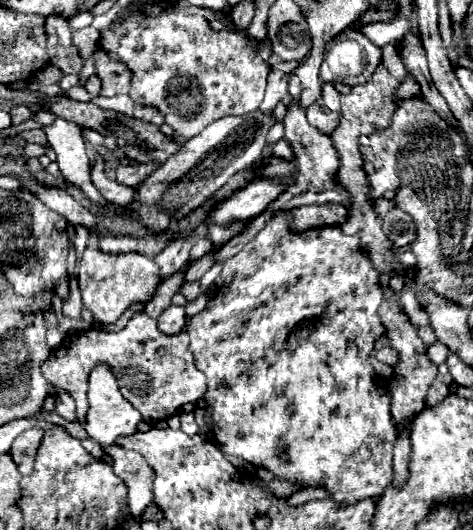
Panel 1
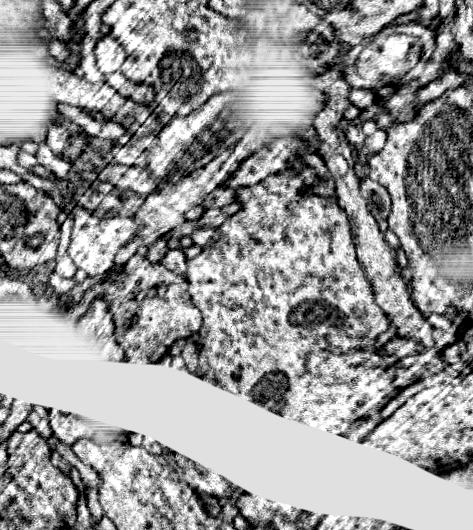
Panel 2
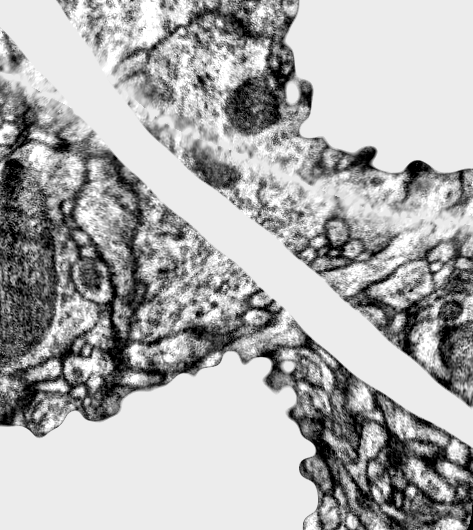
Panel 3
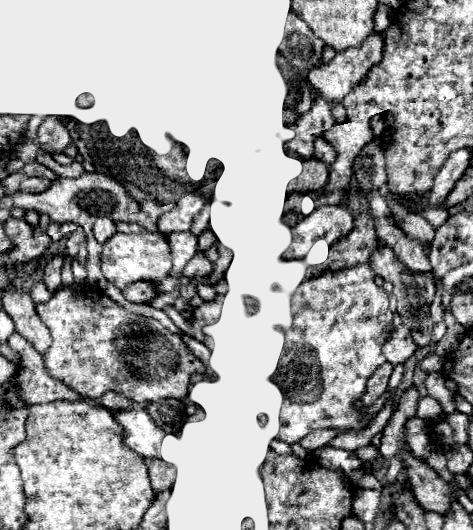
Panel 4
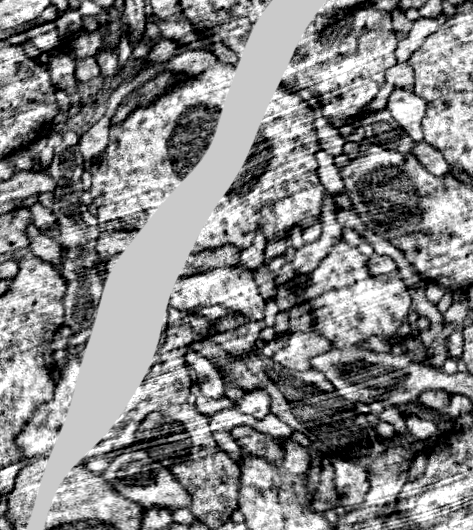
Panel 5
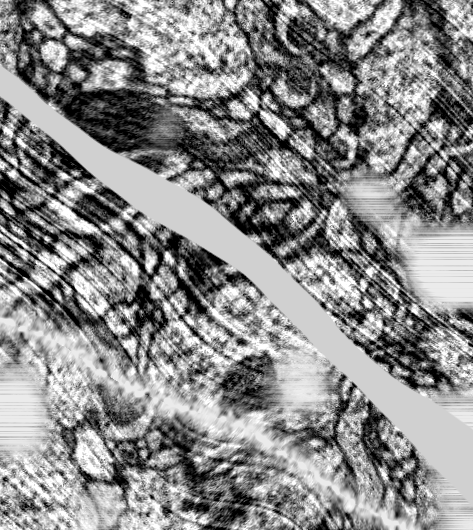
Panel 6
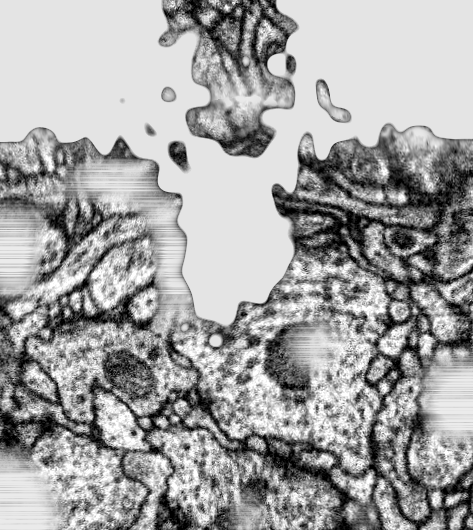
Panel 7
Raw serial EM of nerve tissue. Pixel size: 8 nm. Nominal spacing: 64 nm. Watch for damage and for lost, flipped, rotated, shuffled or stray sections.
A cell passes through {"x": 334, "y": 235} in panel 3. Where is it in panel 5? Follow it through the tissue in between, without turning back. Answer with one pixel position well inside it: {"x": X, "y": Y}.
{"x": 382, "y": 266}

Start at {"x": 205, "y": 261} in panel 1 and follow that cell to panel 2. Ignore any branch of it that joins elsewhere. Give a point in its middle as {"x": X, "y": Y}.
{"x": 186, "y": 229}

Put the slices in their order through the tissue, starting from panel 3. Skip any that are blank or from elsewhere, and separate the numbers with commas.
3, 2, 1, 7, 6, 4, 5

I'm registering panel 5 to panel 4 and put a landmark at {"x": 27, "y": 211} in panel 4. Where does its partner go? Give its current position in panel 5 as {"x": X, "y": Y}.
{"x": 441, "y": 371}

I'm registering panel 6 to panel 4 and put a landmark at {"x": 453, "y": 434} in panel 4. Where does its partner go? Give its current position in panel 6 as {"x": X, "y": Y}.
{"x": 394, "y": 439}

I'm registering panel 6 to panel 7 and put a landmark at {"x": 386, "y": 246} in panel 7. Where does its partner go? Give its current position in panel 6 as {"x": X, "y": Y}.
{"x": 351, "y": 224}

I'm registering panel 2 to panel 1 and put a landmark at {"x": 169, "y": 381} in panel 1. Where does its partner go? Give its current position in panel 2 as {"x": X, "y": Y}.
{"x": 165, "y": 316}

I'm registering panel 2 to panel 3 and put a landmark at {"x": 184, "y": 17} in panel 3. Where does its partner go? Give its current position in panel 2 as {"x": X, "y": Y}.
{"x": 366, "y": 436}

